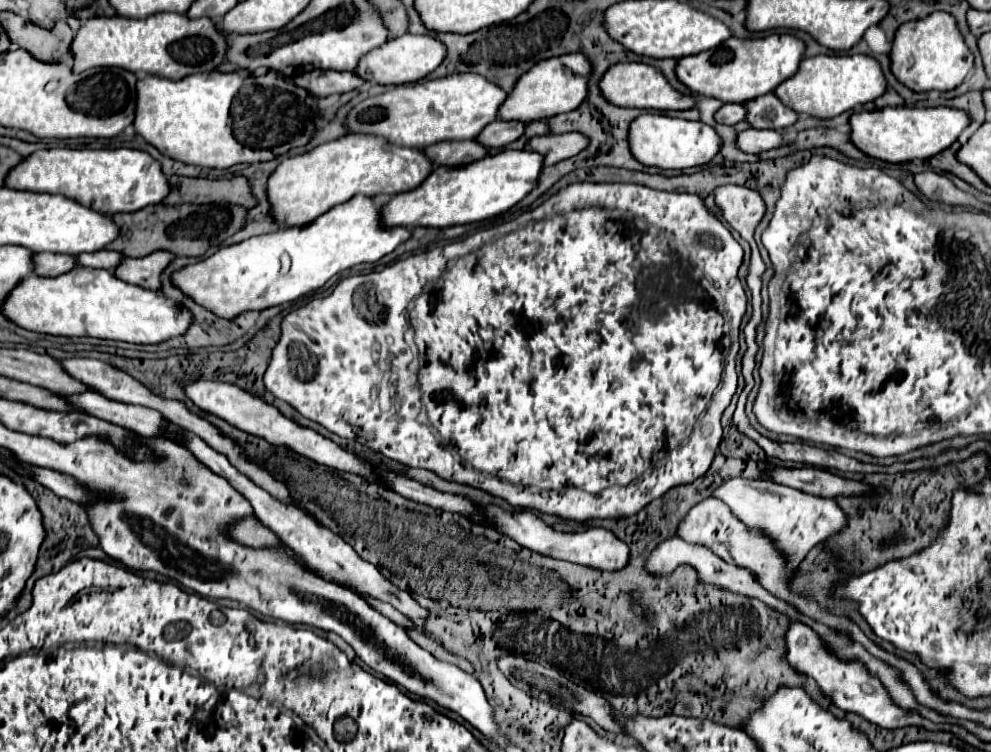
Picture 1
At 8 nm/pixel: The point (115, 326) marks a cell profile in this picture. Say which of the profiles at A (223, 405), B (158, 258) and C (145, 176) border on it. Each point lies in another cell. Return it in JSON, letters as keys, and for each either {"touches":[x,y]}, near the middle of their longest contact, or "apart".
{"A":"apart","B":{"touches":[134,284]},"C":"apart"}

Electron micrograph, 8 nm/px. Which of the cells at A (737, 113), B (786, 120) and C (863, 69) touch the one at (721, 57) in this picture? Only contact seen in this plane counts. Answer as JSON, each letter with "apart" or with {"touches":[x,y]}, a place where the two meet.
{"A":{"touches":[734,102]},"B":{"touches":[759,97]},"C":{"touches":[791,76]}}

